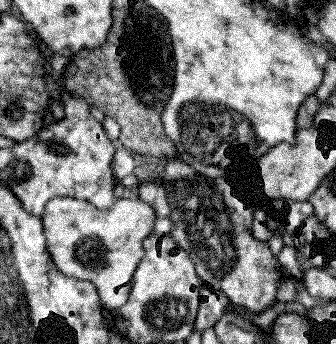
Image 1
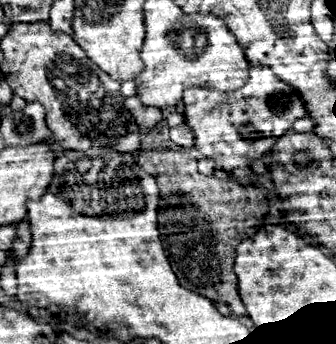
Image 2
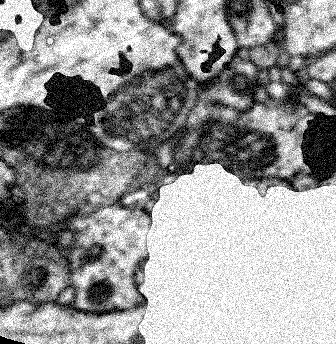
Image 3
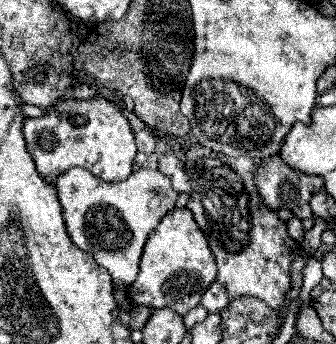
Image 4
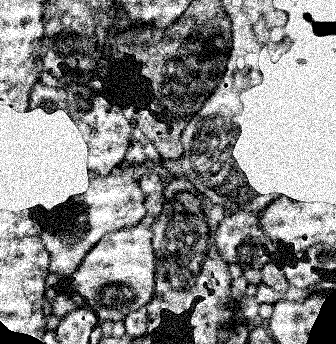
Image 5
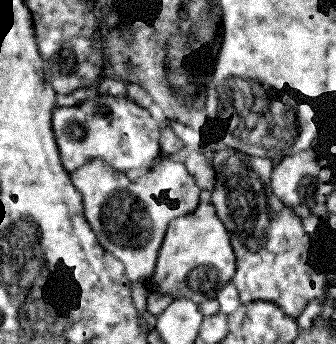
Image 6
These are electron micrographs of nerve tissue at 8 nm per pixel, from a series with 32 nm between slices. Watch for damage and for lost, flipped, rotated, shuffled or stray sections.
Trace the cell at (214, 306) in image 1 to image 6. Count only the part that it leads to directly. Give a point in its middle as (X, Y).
(229, 298)

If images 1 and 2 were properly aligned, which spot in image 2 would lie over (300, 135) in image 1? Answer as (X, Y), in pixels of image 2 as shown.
(21, 211)

